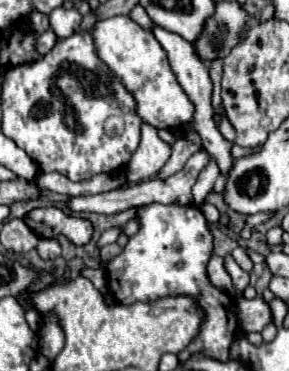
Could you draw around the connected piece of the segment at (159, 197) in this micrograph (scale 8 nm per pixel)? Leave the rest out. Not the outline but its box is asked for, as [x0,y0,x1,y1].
[68,150,208,214]

